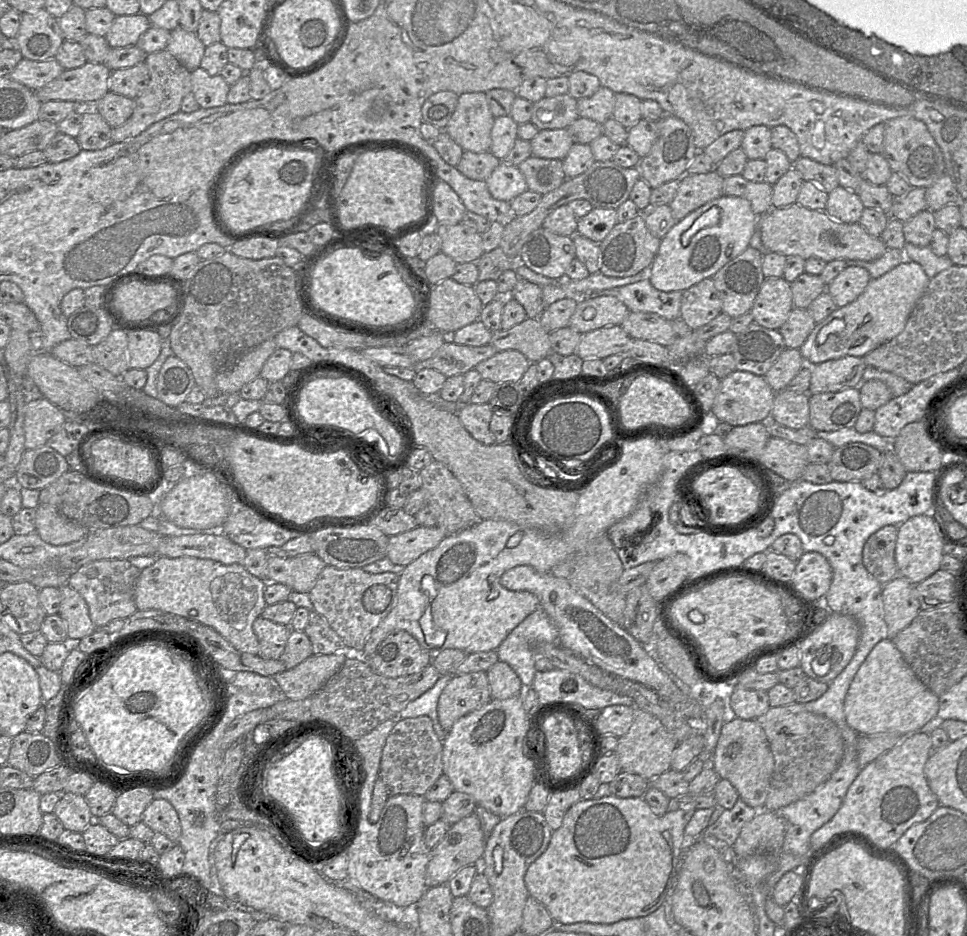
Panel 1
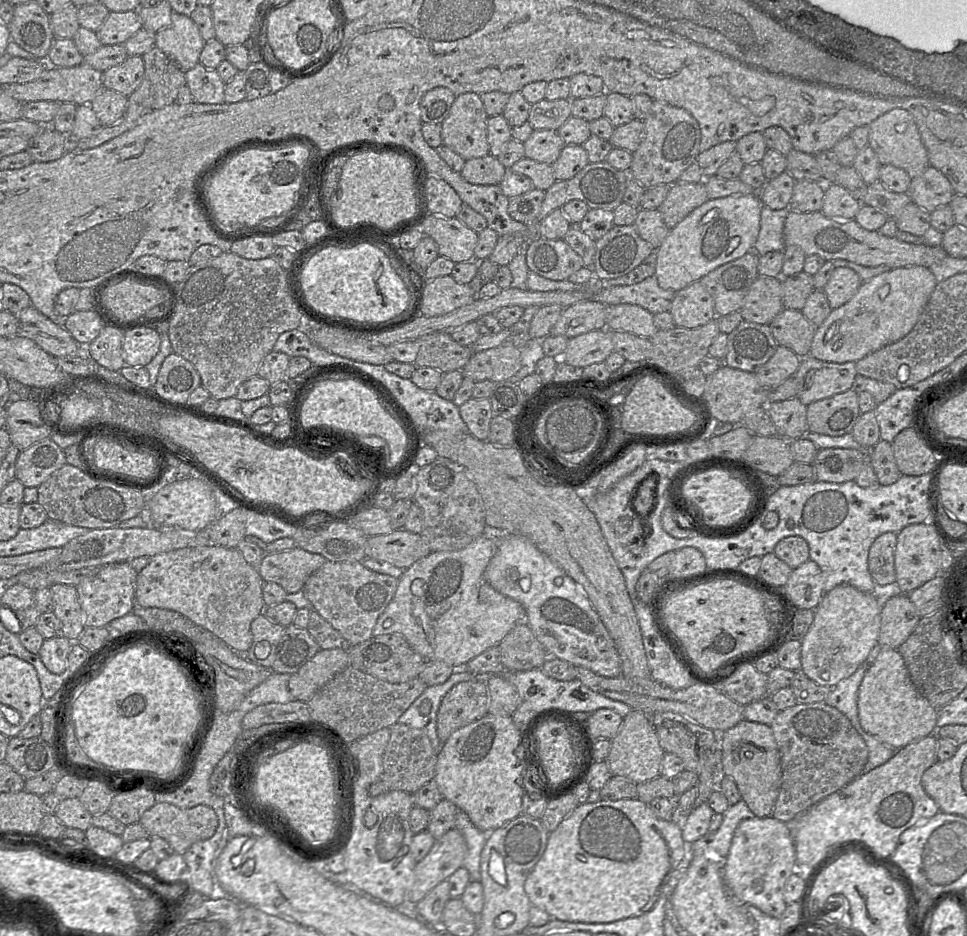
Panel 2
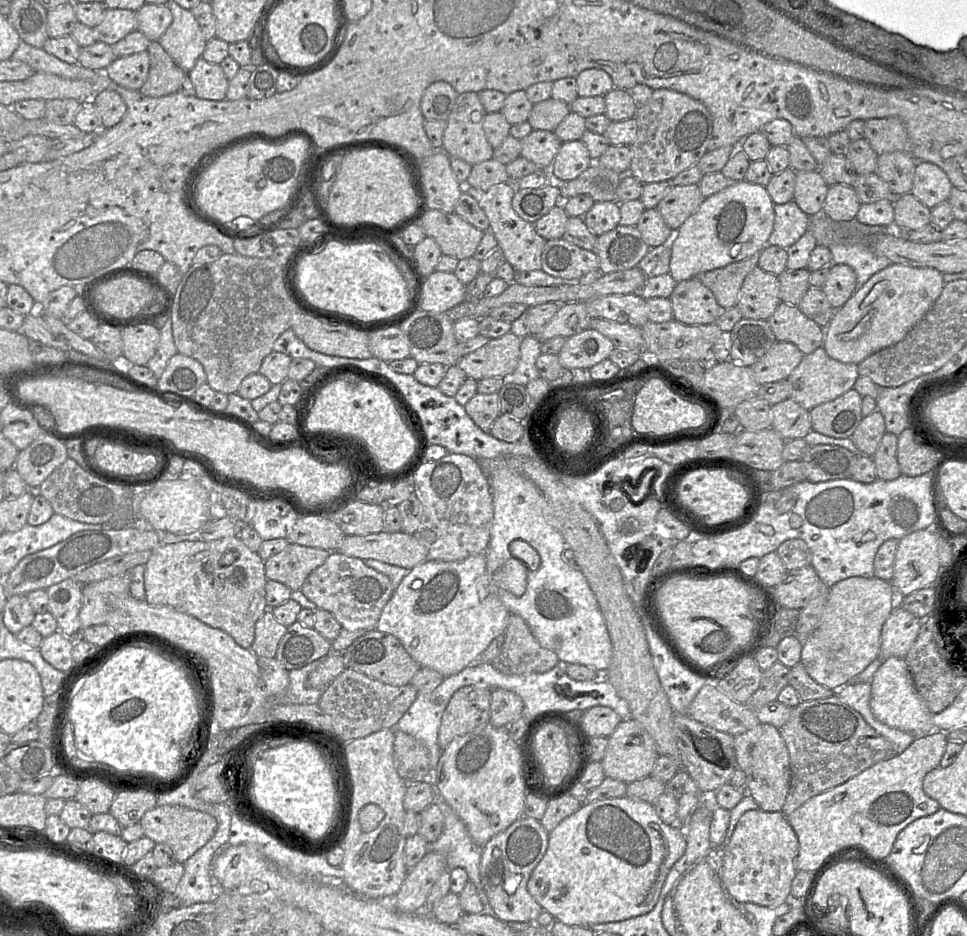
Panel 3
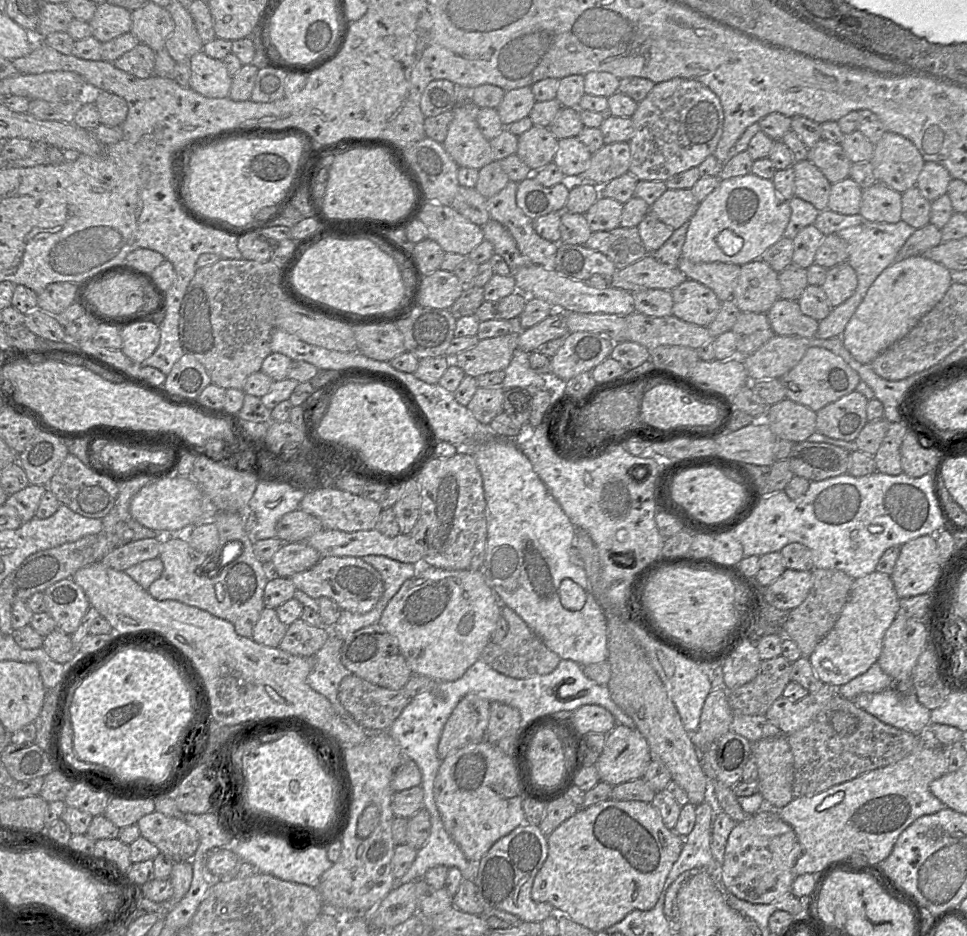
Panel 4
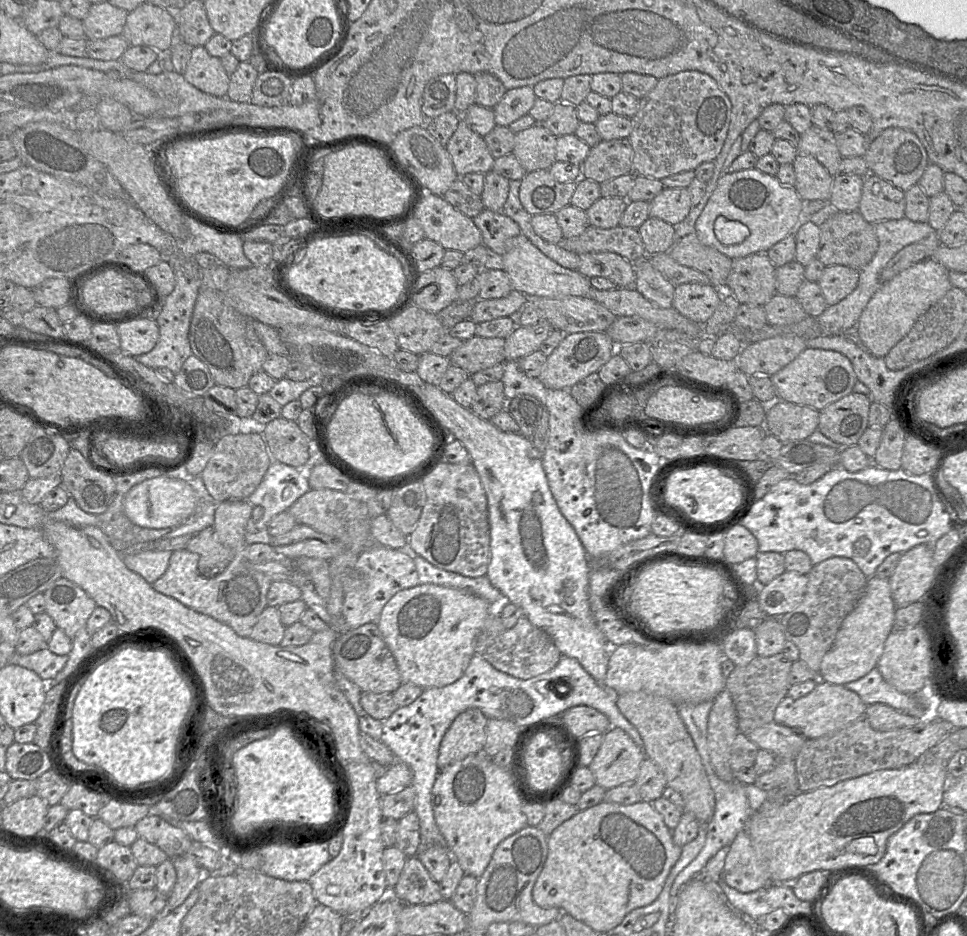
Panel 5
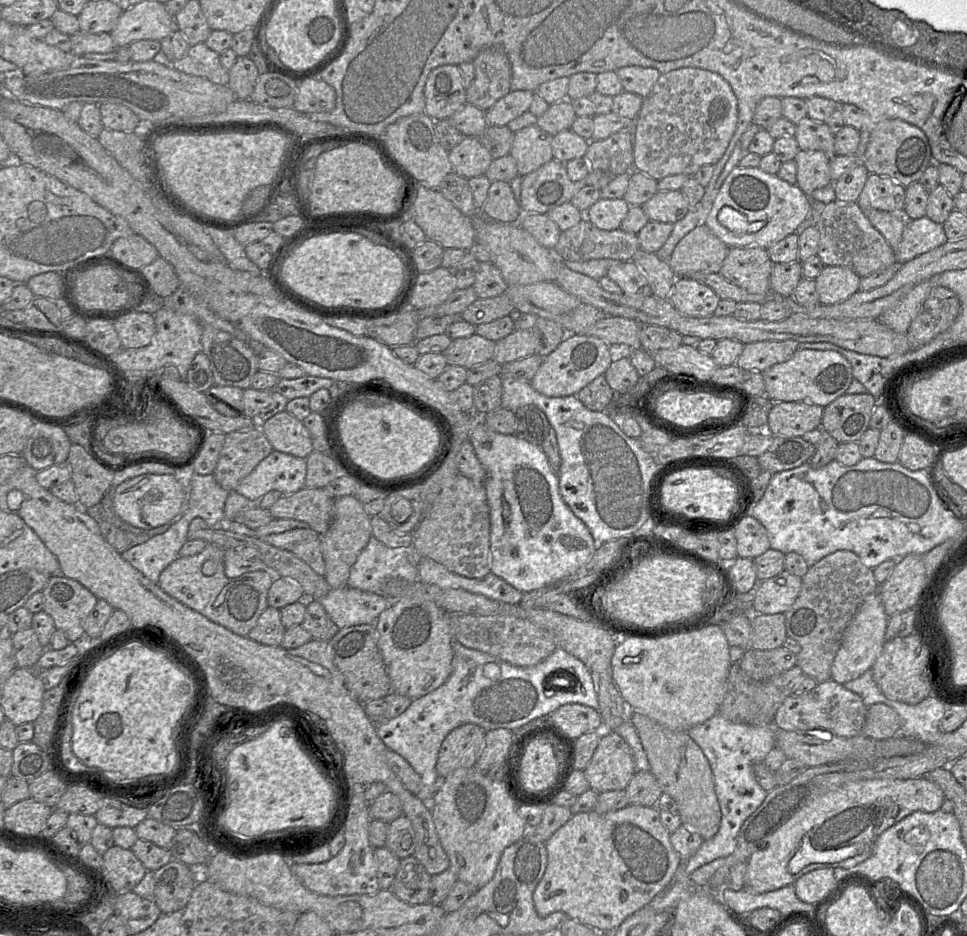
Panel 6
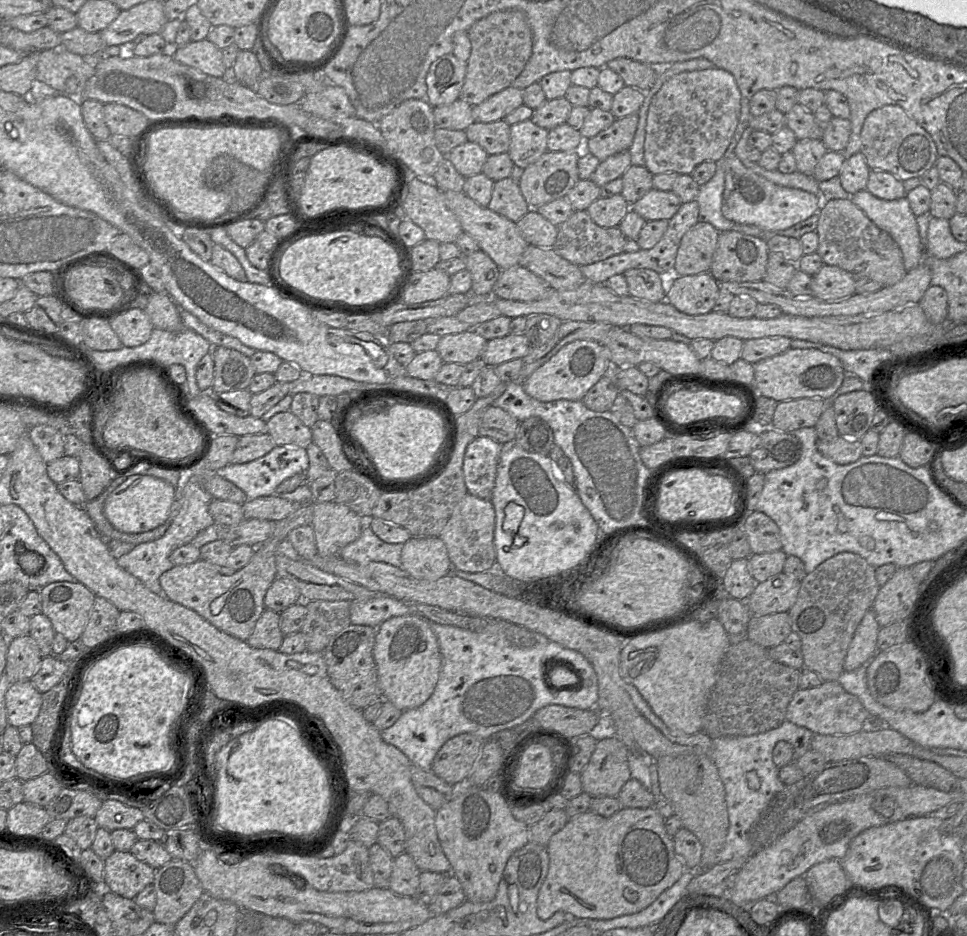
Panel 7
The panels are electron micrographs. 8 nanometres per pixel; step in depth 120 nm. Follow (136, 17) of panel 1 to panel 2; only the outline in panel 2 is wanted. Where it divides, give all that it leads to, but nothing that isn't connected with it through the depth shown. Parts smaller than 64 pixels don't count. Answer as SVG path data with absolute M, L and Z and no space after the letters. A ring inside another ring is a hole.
M138 11L109 12L96 33L102 45L123 45L141 28Z

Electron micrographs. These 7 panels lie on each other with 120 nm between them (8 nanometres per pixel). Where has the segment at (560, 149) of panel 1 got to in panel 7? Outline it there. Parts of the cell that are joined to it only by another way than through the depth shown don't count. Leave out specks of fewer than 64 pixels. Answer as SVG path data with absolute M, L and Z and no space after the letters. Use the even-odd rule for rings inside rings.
M530 119L510 126L508 154L514 165L525 169L548 151L548 131Z

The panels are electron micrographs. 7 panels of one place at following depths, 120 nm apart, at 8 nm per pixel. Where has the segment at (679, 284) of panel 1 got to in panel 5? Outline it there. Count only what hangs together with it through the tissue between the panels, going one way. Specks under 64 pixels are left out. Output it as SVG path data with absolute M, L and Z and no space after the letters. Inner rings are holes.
M756 168L728 172L718 181L715 191L696 220L694 233L703 245L715 248L732 260L766 253L789 234L795 235L795 229L802 221L801 207L802 200L795 188L784 186L776 176L765 174Z

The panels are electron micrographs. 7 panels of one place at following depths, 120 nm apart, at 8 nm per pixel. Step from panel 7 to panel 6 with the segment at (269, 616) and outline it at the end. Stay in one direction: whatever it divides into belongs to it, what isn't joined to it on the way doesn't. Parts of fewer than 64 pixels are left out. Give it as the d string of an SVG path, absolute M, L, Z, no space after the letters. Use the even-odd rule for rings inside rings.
M267 607L247 637L262 645L281 647L286 628L281 622L280 609Z

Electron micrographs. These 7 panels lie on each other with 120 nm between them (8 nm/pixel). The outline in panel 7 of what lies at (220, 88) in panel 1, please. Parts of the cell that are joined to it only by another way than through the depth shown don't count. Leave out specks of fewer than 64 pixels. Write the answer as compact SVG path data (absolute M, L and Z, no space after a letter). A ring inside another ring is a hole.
M207 39L179 46L173 59L213 77L225 78L229 75L229 69L222 60L222 50Z

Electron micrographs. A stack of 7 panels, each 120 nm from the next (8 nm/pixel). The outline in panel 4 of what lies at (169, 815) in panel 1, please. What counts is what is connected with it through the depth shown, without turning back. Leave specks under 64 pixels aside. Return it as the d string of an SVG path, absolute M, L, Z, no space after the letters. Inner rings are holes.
M154 811L136 823L140 835L173 861L191 861L199 846L199 833L184 820Z

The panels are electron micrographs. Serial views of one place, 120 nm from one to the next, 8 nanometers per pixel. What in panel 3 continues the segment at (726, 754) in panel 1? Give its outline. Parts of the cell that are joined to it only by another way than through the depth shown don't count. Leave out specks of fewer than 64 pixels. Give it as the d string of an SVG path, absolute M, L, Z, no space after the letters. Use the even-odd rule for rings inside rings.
M759 723L753 729L734 736L736 762L746 776L747 794L765 812L781 812L790 786L789 753L779 729Z

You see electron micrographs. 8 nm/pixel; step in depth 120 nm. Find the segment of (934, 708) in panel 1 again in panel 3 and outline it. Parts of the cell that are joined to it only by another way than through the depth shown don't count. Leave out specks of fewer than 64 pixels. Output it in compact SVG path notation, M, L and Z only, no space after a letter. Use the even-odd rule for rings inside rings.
M890 657L874 674L871 682L870 709L881 723L914 737L924 737L935 730L930 713L916 690L911 673L904 658Z

